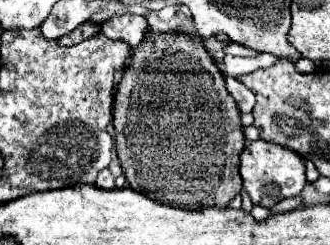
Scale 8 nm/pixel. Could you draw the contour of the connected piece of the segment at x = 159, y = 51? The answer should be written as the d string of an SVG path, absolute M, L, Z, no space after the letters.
M147 33L145 41L133 49L133 57L129 61L129 67L117 87L115 93L115 103L113 103L113 127L115 127L115 147L117 147L117 155L123 167L123 173L129 181L129 185L135 191L143 191L147 193L151 199L165 203L165 205L173 205L173 207L181 207L181 209L203 209L203 207L227 207L229 201L241 193L241 177L239 177L239 153L243 151L245 145L245 135L243 135L243 125L241 125L241 111L237 107L237 103L233 101L233 97L227 93L225 89L225 81L223 81L223 73L219 71L219 67L215 65L213 57L207 53L203 39L199 35L183 35L183 33Z

